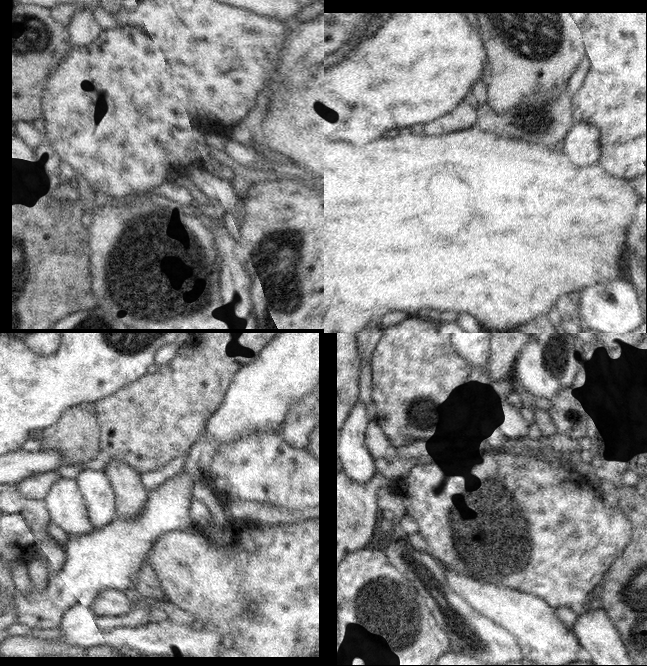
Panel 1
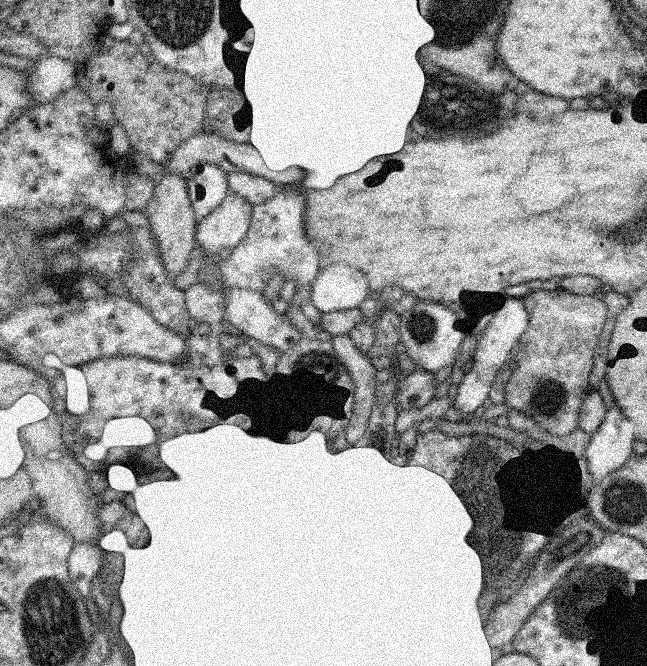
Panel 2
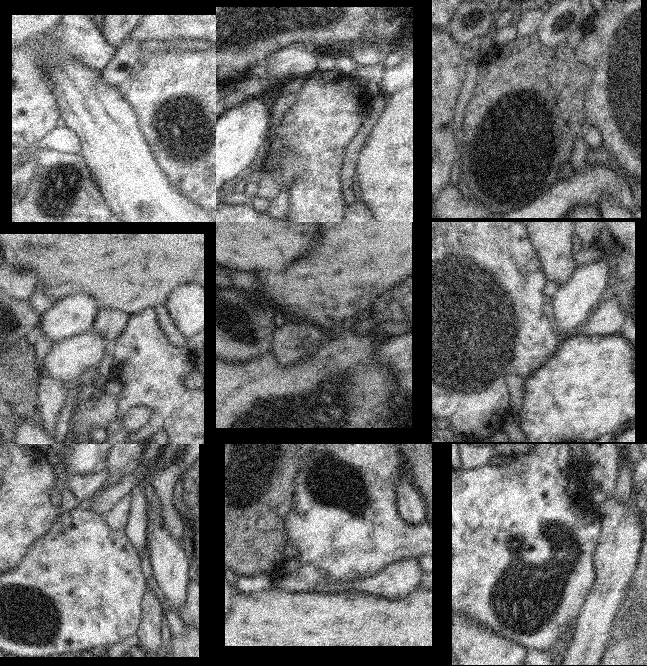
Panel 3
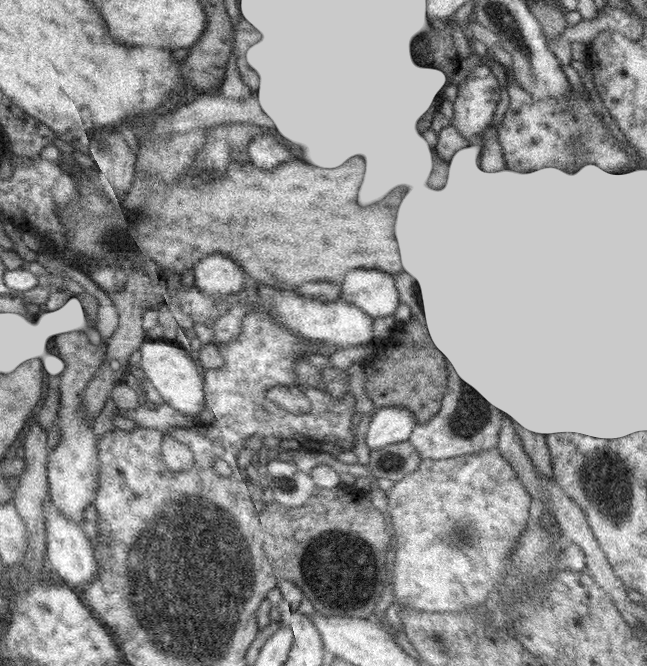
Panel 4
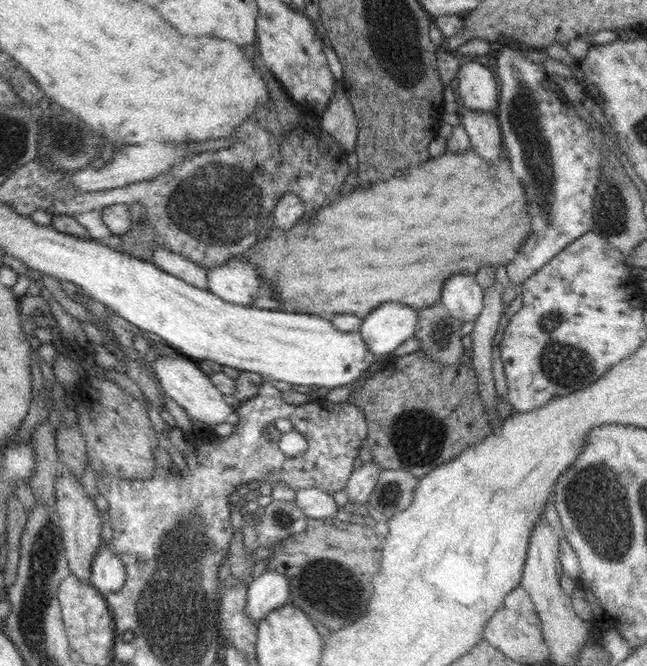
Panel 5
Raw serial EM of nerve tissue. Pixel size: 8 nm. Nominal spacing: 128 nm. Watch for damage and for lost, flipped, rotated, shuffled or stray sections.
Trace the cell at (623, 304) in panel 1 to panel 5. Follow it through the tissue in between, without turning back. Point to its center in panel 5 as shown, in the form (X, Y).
(386, 327)

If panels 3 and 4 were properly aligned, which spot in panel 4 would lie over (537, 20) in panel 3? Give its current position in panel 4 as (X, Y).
(311, 471)

